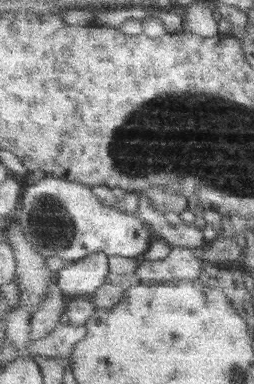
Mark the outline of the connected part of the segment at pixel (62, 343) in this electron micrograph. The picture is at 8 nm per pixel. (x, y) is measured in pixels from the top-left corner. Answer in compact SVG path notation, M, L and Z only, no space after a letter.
M70 323L59 325L47 338L32 341L29 346L31 357L45 356L67 360L73 357L76 344L89 334L88 325L76 326Z

